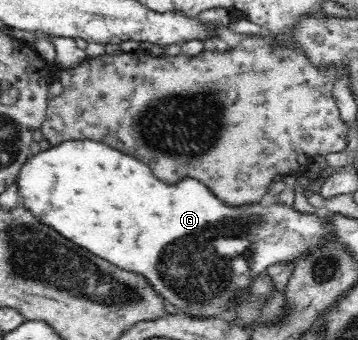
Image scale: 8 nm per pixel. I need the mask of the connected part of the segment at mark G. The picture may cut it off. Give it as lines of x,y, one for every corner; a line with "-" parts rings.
76,139
76,140
75,140
75,141
68,141
68,142
63,142
63,143
60,143
60,144
59,144
59,145
56,145
56,146
53,146
53,145
51,145
51,148
49,148
49,149
47,149
47,150
44,150
44,151
42,151
42,150
41,150
41,151
40,151
40,152
39,152
39,153
37,153
37,154
36,154
36,155
34,155
34,154
33,154
33,155
32,155
32,156
31,156
31,157
30,157
30,158
29,158
29,159
27,159
27,161
26,161
26,162
25,162
25,163
24,163
24,165
23,165
23,167
22,167
22,169
21,169
21,170
20,170
20,173
19,173
19,177
18,177
18,178
17,178
17,179
16,179
16,186
17,186
17,187
18,187
18,190
19,190
19,193
20,193
20,196
21,196
21,204
22,204
22,205
23,205
23,206
24,206
24,207
26,207
26,208
27,208
27,209
28,209
28,210
29,210
29,211
30,211
30,212
31,212
31,213
32,213
32,214
33,214
33,215
35,215
35,217
36,217
36,218
37,218
37,219
38,219
38,220
39,220
39,221
40,221
40,222
41,222
41,223
43,223
43,225
49,225
49,227
53,227
53,229
55,229
55,231
59,231
59,233
61,233
61,235
63,235
63,237
65,237
65,239
69,239
69,241
73,241
73,243
77,243
77,245
81,245
81,247
83,247
83,249
87,249
87,251
91,251
91,253
95,253
95,255
97,255
97,257
101,257
101,259
105,259
105,261
108,261
108,262
109,262
109,263
111,263
111,264
113,264
113,265
114,265
114,266
117,266
117,267
119,267
119,268
121,268
121,269
125,269
125,270
127,270
127,271
130,271
130,272
137,272
137,273
138,273
138,274
141,274
141,275
143,275
143,276
145,276
145,278
147,278
147,280
149,280
149,283
151,283
151,284
153,284
153,288
155,288
155,290
157,290
157,292
159,292
159,294
161,294
161,296
163,296
163,298
165,298
165,301
166,301
166,303
171,303
171,305
175,305
175,307
177,307
177,308
178,308
178,311
177,311
177,314
180,314
180,313
185,313
185,314
186,314
186,315
191,315
191,316
192,316
192,317
197,317
197,318
213,318
213,317
214,317
214,316
217,316
217,315
219,315
219,314
222,314
222,313
223,313
223,312
224,312
224,311
229,311
229,308
230,308
230,307
231,307
231,306
232,306
232,305
233,305
233,304
234,304
234,297
235,297
235,296
236,296
236,295
237,295
237,294
238,294
238,293
239,293
239,292
241,292
241,294
243,294
243,293
244,293
244,291
245,291
245,290
246,290
246,289
247,289
247,288
248,288
248,287
249,287
249,286
250,286
250,283
251,283
251,282
252,282
252,279
253,279
253,278
254,278
254,277
255,277
255,276
256,276
256,275
257,275
257,274
262,274
262,273
263,273
263,272
265,272
265,271
266,271
266,269
267,269
267,268
269,268
269,267
271,267
271,266
276,266
276,265
277,265
277,264
293,264
293,265
294,265
294,263
295,263
295,262
296,262
296,259
297,259
297,258
300,258
300,257
301,257
301,256
306,256
306,255
307,255
307,254
308,254
308,251
309,251
309,250
310,250
310,249
311,249
311,248
314,248
314,247
315,247
315,246
320,246
320,245
321,245
321,244
322,244
322,243
323,243
323,242
324,242
324,241
325,241
325,240
326,240
326,235
327,235
327,234
335,234
335,236
337,236
337,238
339,238
339,237
338,237
338,235
336,235
336,233
334,233
334,229
332,229
332,223
330,223
330,221
328,221
328,216
327,216
327,212
324,212
324,211
320,211
320,212
321,212
321,213
320,213
320,214
319,214
319,216
318,216
318,215
316,215
316,216
315,216
315,214
311,214
311,215
310,215
310,216
307,216
307,214
299,214
299,212
297,212
297,211
296,211
296,210
295,210
295,209
294,209
294,208
293,208
293,206
283,206
283,205
281,205
281,204
275,204
275,202
274,202
274,203
272,203
272,204
271,204
271,205
270,205
270,206
267,206
267,207
265,207
265,205
263,205
263,203
261,203
261,202
260,202
260,201
259,201
259,203
253,203
253,205
237,205
237,207
231,207
231,206
230,206
230,205
225,205
225,204
224,204
224,203
223,203
223,202
222,202
222,201
221,201
221,200
220,200
220,199
219,199
219,198
218,198
218,196
217,196
217,195
215,195
215,194
214,194
214,193
213,193
213,192
212,192
212,191
211,191
211,190
210,190
210,189
209,189
209,188
208,188
208,187
205,187
205,185
201,185
201,183
199,183
199,181
195,181
195,179
189,179
189,177
187,177
187,179
185,179
185,181
181,181
181,183
177,183
177,185
167,185
167,183
163,183
163,181
159,181
159,179
157,179
157,177
155,177
155,175
153,175
153,173
151,173
151,169
149,169
149,167
147,167
147,165
143,165
143,163
141,163
141,161
137,161
137,159
133,159
133,157
129,157
129,155
123,155
123,153
119,153
119,151
117,151
117,149
111,149
111,147
107,147
107,145
105,145
105,143
101,143
101,142
100,142
100,141
95,141
95,140
92,140
92,139
85,139
85,141
83,141
83,139

